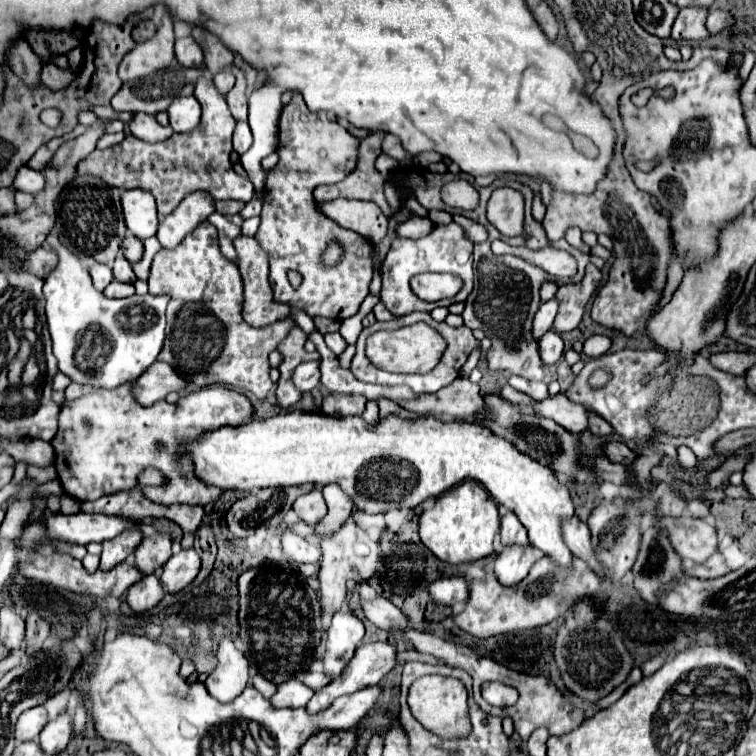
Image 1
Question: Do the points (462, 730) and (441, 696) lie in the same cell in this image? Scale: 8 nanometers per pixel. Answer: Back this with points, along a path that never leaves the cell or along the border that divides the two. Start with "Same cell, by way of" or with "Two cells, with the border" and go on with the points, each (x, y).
Same cell, by way of (456, 727)

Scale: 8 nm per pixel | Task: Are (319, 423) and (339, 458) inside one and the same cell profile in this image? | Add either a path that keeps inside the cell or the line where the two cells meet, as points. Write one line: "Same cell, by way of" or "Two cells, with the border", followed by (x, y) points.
Same cell, by way of (329, 442)

